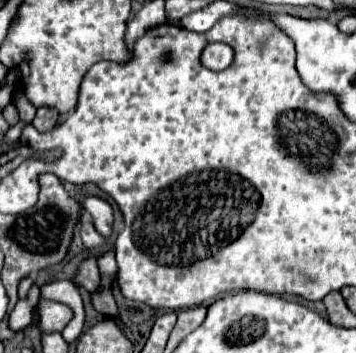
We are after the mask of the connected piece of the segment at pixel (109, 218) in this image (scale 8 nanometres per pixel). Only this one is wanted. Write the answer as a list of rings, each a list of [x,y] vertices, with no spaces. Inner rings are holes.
[[[87,197],[83,201],[83,209],[93,217],[95,229],[107,239],[111,235],[111,227],[113,227],[113,209],[111,209],[111,205],[101,197]]]

